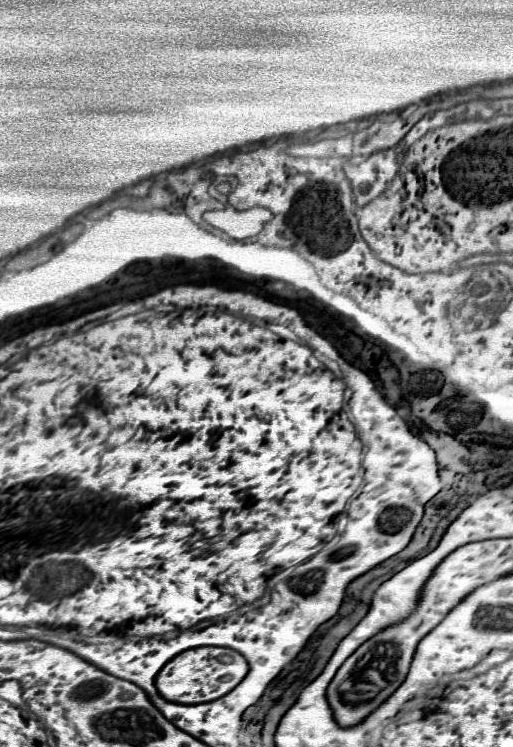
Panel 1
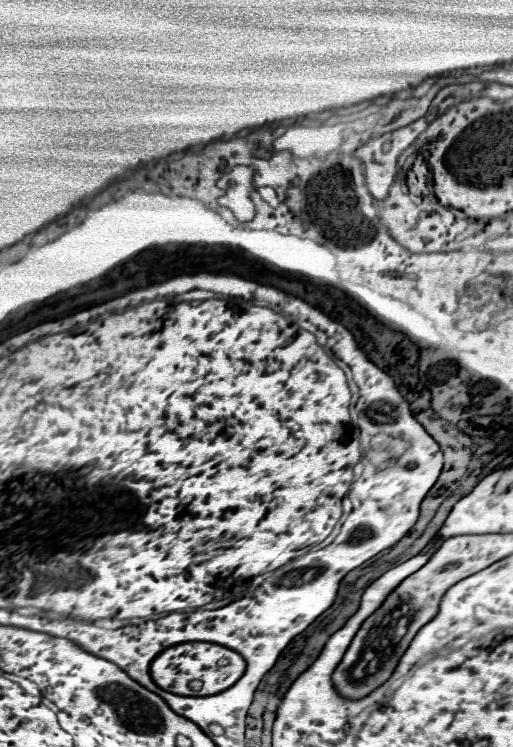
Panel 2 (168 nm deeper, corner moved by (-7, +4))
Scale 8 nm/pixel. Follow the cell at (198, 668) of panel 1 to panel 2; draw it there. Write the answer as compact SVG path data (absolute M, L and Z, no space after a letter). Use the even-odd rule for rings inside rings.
M179 643L173 647L167 647L151 661L149 669L153 681L175 695L215 695L241 679L245 673L245 661L239 653L221 647L217 643Z

